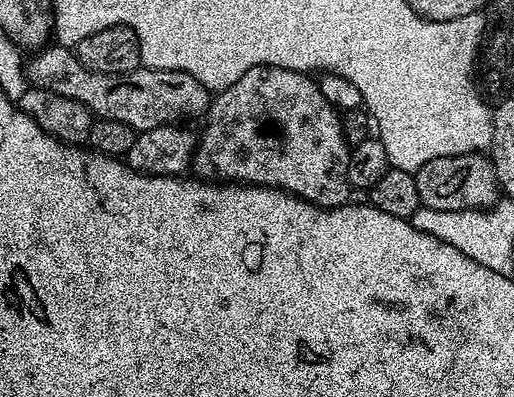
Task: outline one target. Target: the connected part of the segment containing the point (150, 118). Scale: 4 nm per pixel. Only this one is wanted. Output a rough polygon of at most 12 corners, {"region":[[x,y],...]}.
{"region":[[57,43],[37,88],[135,131],[201,118],[211,90],[184,71],[97,73]]}

